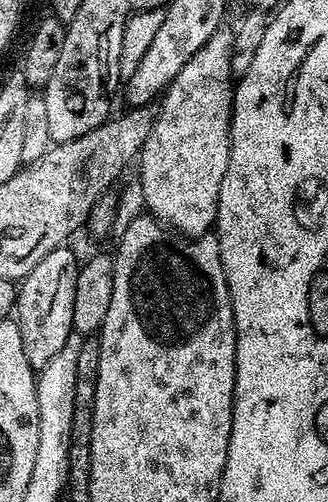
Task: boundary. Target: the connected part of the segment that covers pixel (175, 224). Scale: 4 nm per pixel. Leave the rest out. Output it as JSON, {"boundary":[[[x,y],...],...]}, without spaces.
{"boundary":[[[220,27],[180,70],[162,97],[163,105],[158,105],[155,125],[143,150],[137,157],[139,180],[146,211],[168,229],[180,232],[186,238],[208,235],[215,223],[219,209],[219,191],[229,166],[231,153],[231,110],[233,107],[233,73],[231,53],[235,50],[235,32]]]}

